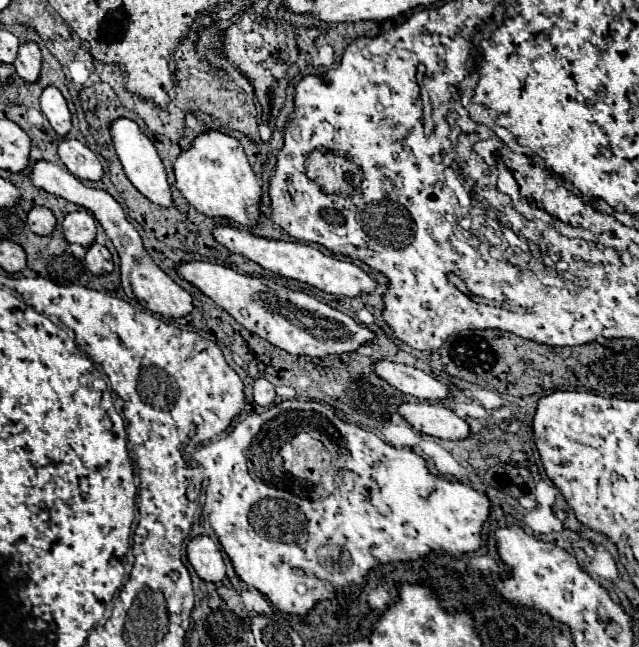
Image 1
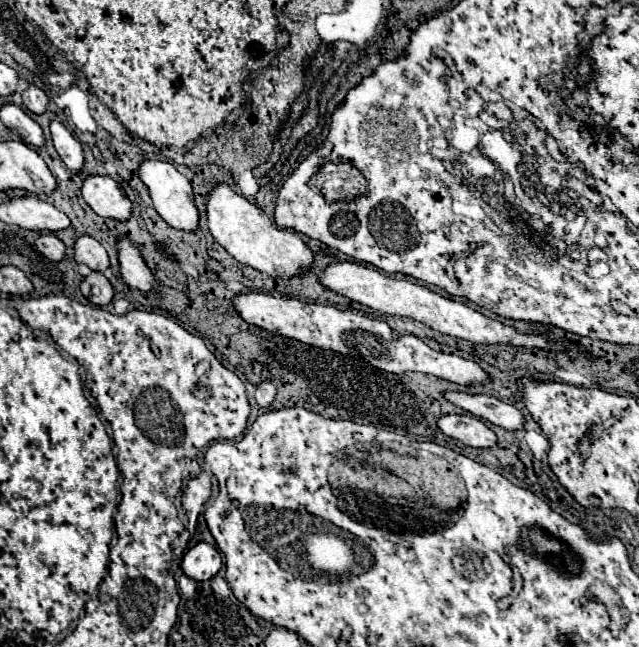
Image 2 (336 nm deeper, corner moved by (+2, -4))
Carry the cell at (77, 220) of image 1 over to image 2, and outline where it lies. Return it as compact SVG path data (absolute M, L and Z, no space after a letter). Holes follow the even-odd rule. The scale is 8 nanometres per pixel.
M79 236L73 246L73 258L79 264L87 264L91 270L105 272L109 268L109 258L105 248L91 236Z

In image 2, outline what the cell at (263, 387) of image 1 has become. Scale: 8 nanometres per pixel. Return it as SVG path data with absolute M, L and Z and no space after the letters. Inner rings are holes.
M261 382L261 384L257 386L257 390L255 390L255 400L257 400L257 404L259 404L261 408L269 408L271 402L275 400L275 394L277 394L275 384L271 384L271 382Z

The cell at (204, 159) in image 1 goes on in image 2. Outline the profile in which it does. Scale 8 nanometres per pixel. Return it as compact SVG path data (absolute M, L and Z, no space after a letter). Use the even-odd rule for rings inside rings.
M219 182L207 194L207 224L211 236L241 264L251 266L259 272L267 272L269 276L291 278L303 268L309 268L313 262L313 252L305 246L305 242L295 234L273 226L273 220L259 210L253 202L239 196L227 182Z

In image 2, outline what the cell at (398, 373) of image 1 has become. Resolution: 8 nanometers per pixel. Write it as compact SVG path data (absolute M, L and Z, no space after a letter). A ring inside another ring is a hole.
M447 390L443 392L443 398L447 402L451 402L457 408L463 408L465 412L487 420L495 426L501 426L505 430L521 430L523 428L523 414L511 406L505 404L493 396L487 394L465 394L465 392L455 392L455 390Z

